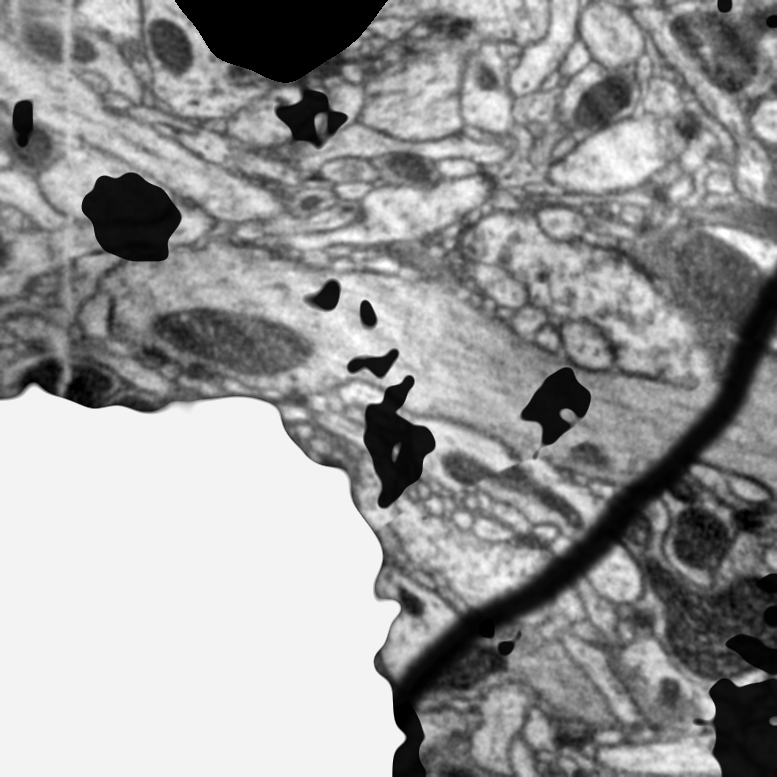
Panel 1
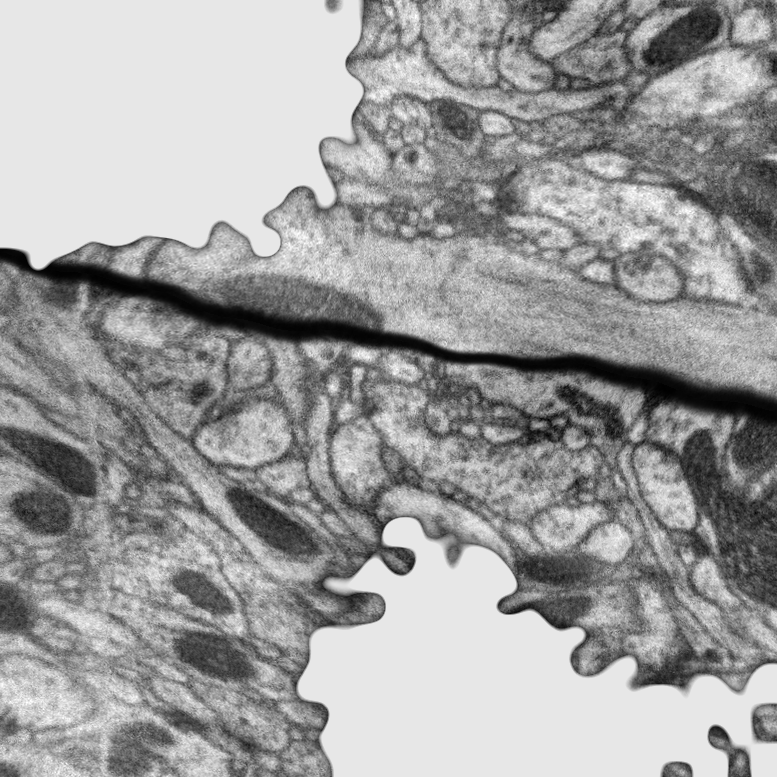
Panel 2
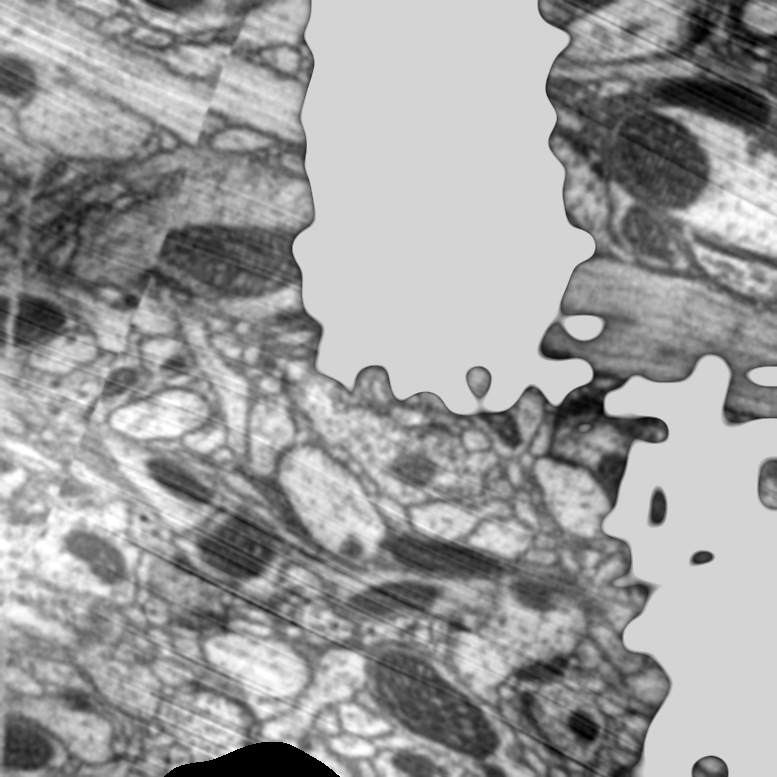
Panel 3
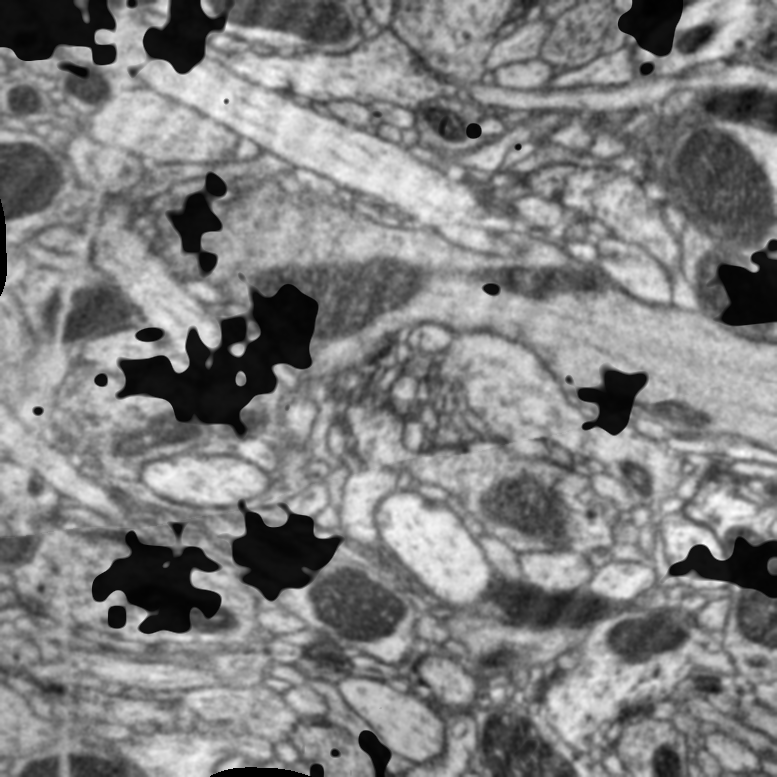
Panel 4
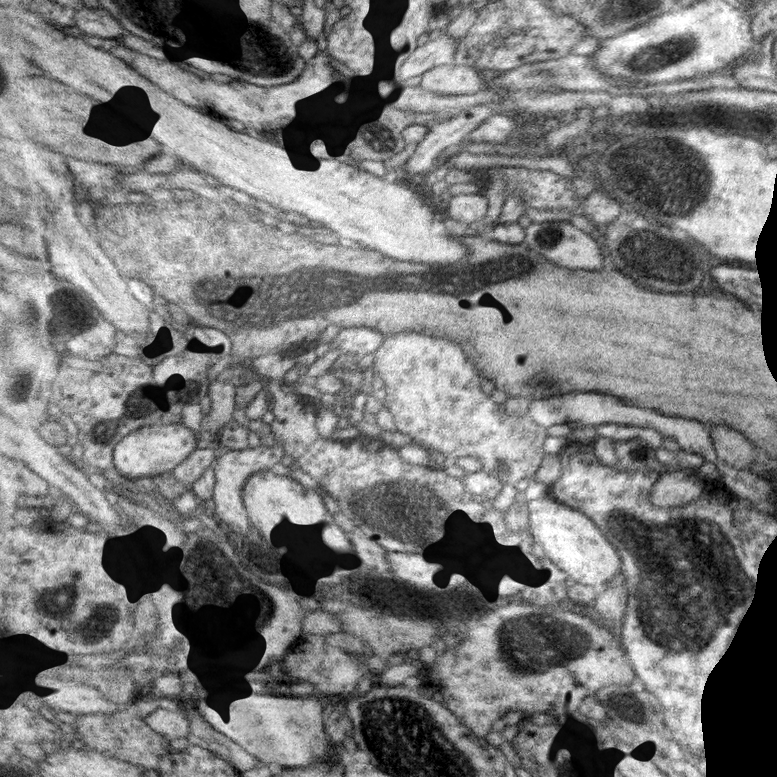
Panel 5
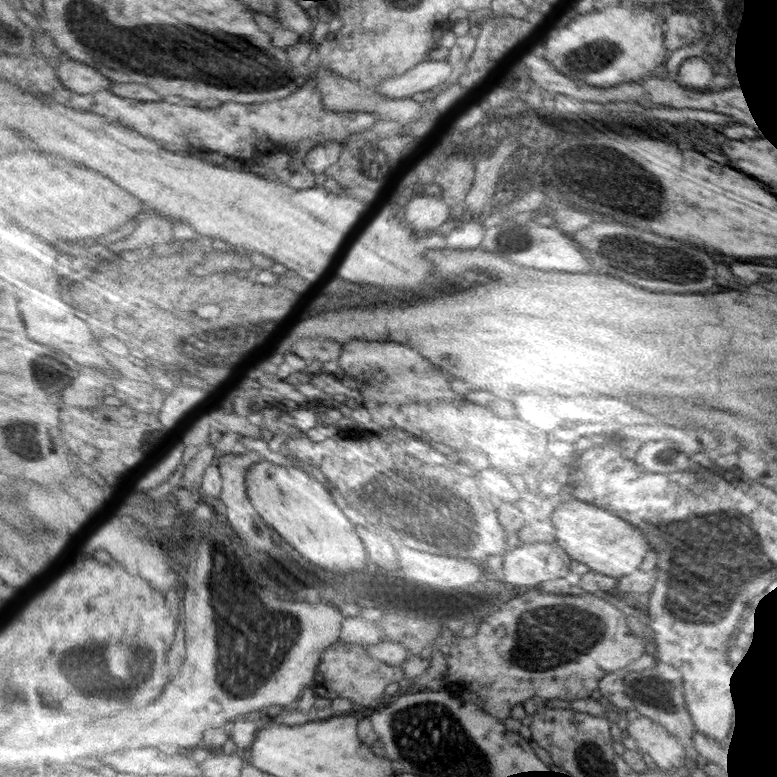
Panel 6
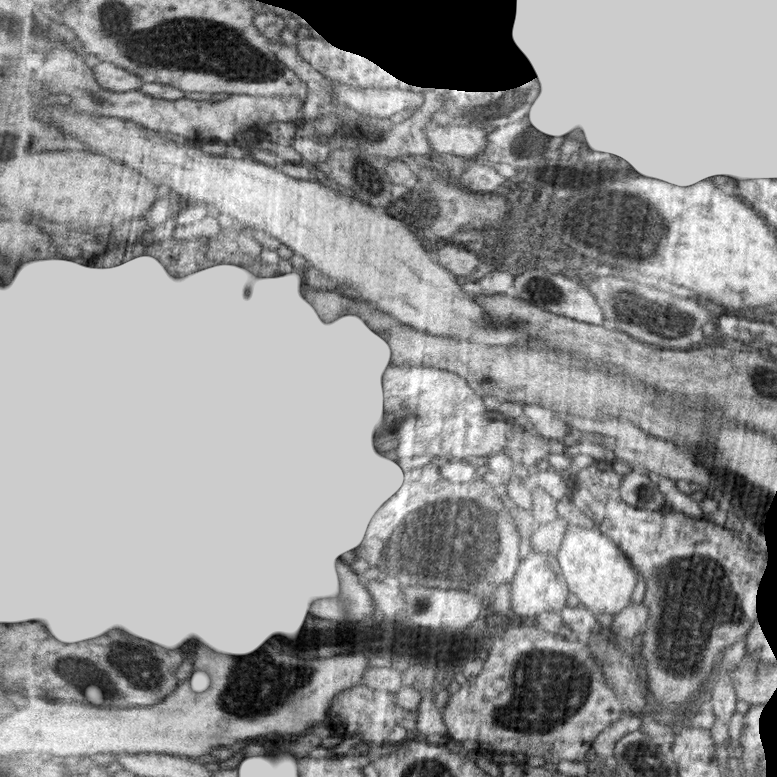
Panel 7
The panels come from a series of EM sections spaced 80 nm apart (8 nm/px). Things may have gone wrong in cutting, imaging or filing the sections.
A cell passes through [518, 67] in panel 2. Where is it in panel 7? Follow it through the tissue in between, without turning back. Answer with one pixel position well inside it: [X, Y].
[458, 140]

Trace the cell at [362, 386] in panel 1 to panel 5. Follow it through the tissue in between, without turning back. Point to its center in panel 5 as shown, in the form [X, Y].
[363, 342]

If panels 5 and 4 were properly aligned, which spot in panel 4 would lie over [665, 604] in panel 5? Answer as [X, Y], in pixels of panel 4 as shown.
[772, 607]

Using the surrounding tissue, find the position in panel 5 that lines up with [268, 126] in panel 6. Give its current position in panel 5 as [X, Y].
[283, 108]

